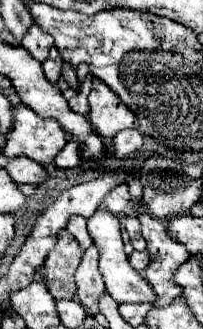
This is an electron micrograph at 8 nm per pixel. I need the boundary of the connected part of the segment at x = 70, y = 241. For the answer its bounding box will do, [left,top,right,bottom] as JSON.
[42,229,84,299]

